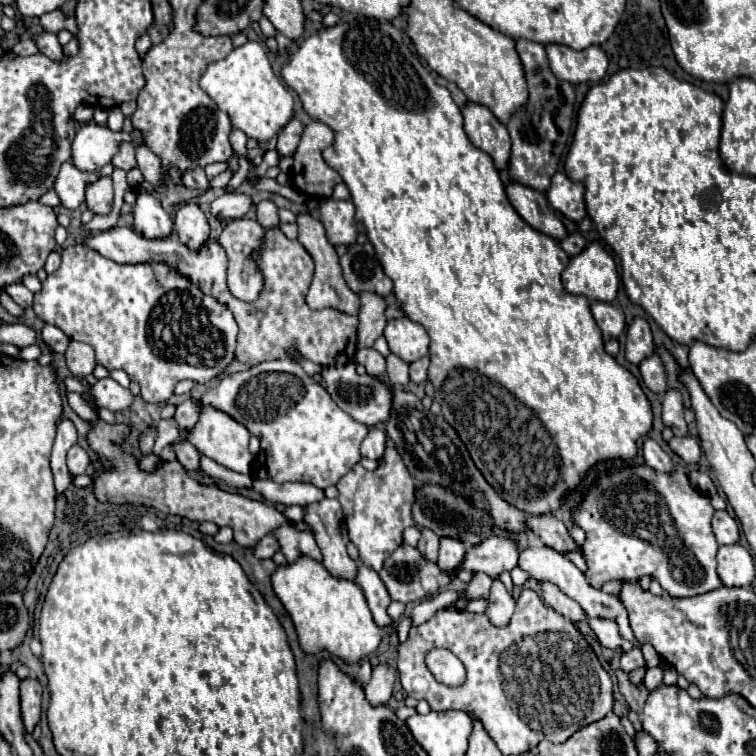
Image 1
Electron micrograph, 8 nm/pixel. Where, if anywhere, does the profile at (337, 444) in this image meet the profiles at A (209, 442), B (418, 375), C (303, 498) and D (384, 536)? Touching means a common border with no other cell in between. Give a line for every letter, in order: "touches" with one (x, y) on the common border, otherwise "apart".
A: touches (228, 417)
B: apart
C: touches (289, 481)
D: touches (347, 472)

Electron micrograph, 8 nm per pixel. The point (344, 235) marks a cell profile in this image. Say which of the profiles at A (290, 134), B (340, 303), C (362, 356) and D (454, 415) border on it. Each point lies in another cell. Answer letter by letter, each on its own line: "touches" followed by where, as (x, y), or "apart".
A: apart
B: touches (325, 233)
C: apart
D: touches (354, 215)

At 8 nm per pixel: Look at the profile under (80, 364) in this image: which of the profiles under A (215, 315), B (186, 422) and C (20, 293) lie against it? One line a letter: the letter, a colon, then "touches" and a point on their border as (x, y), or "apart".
A: touches (89, 346)
B: apart
C: apart

